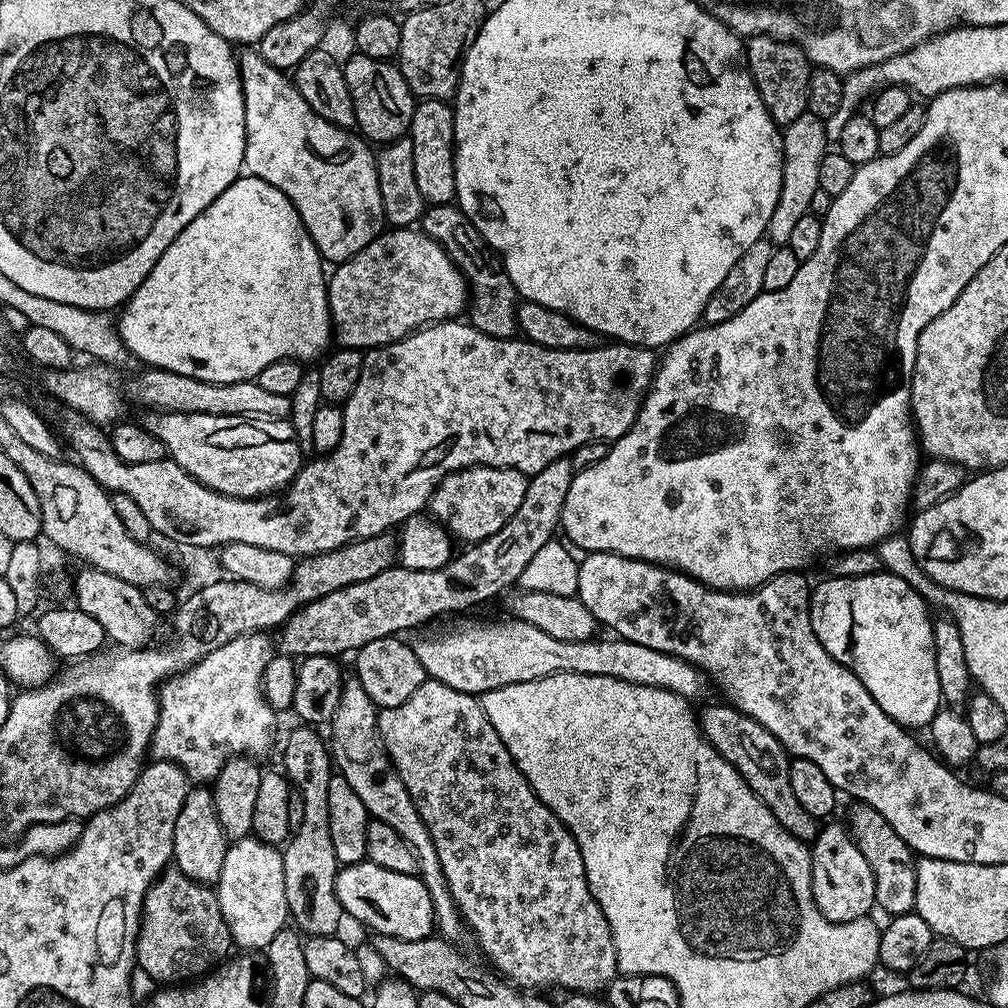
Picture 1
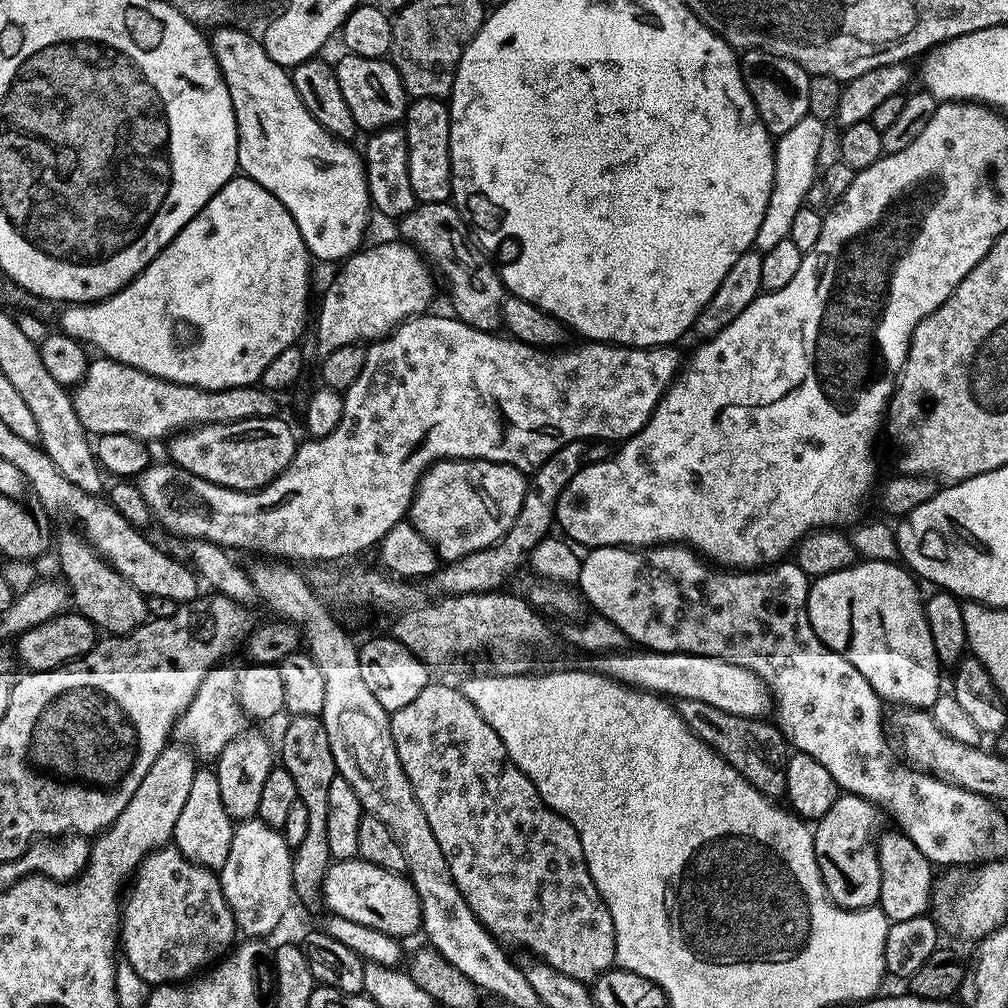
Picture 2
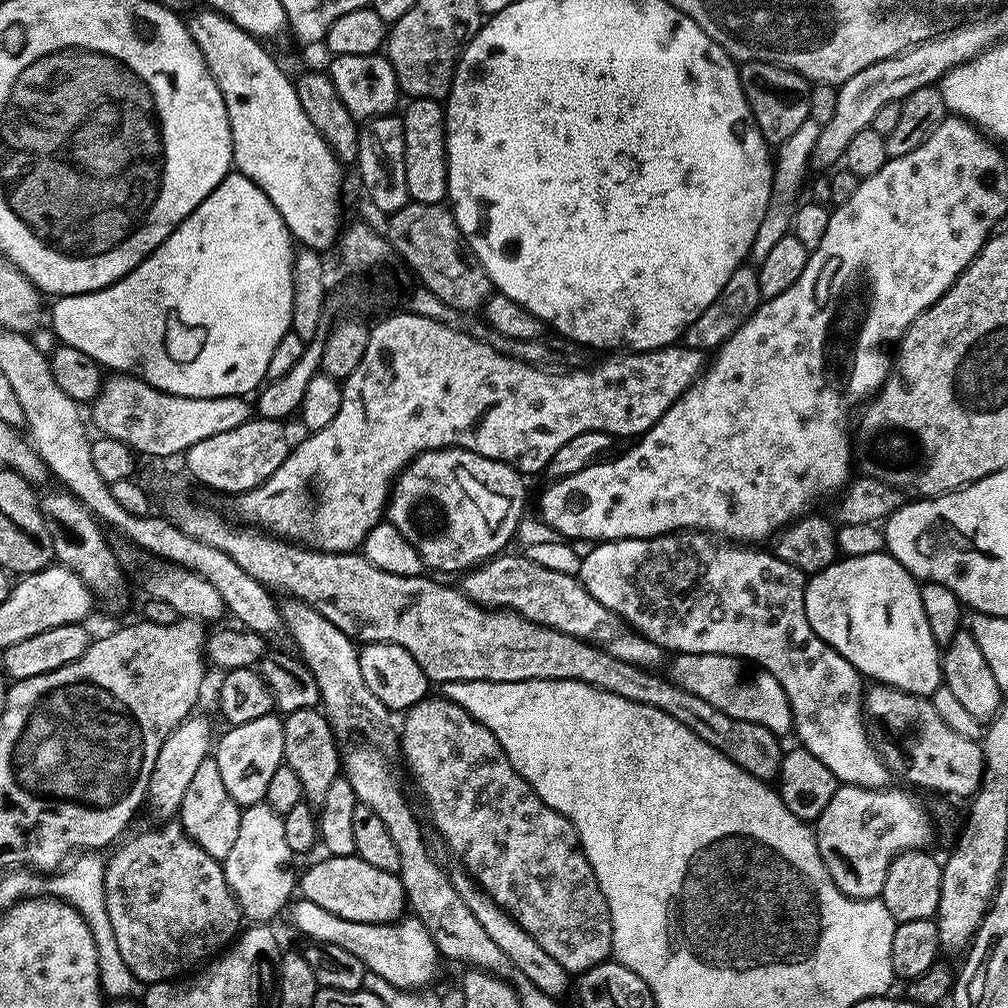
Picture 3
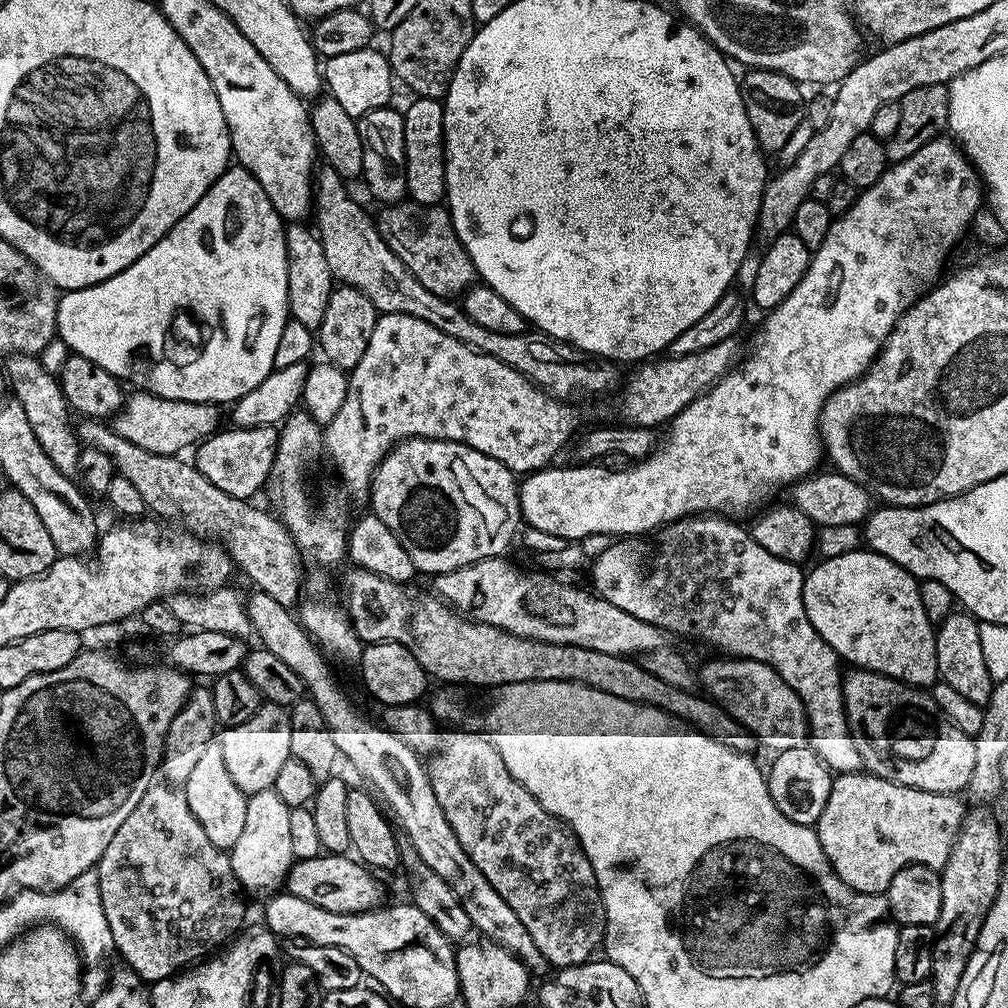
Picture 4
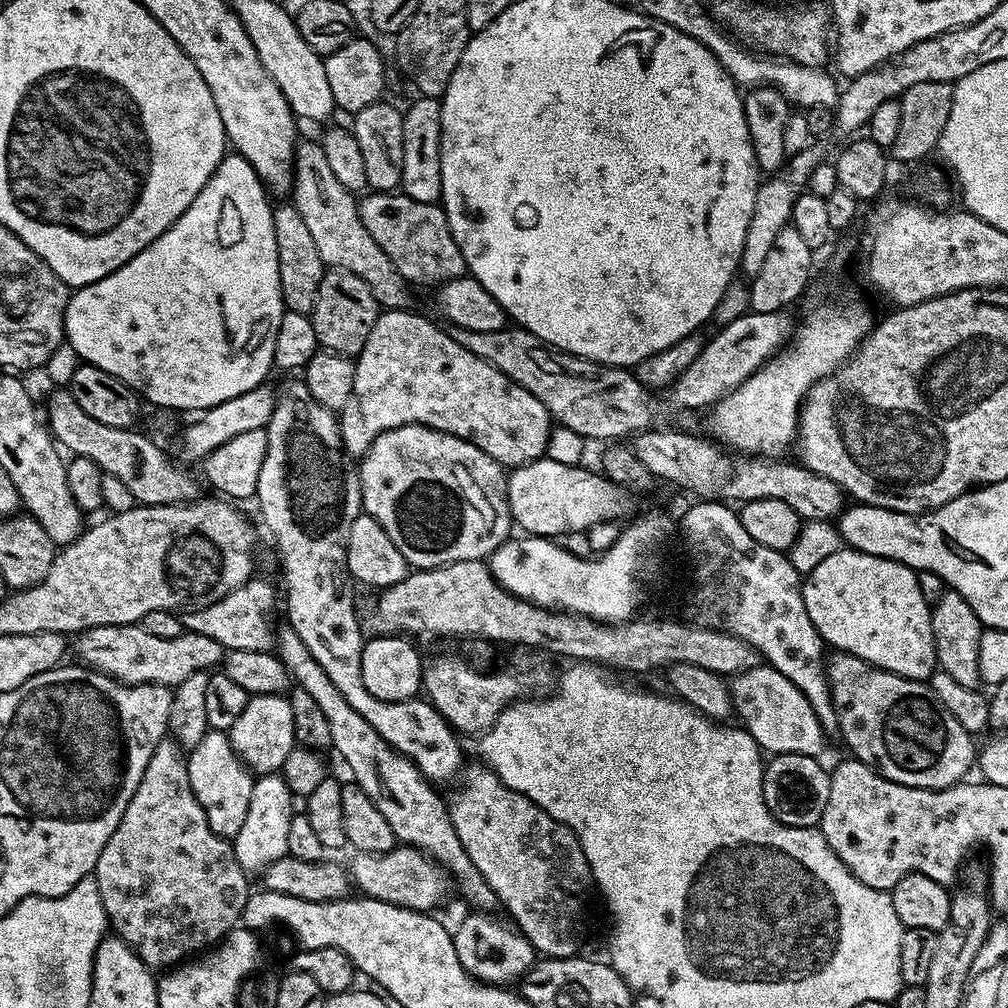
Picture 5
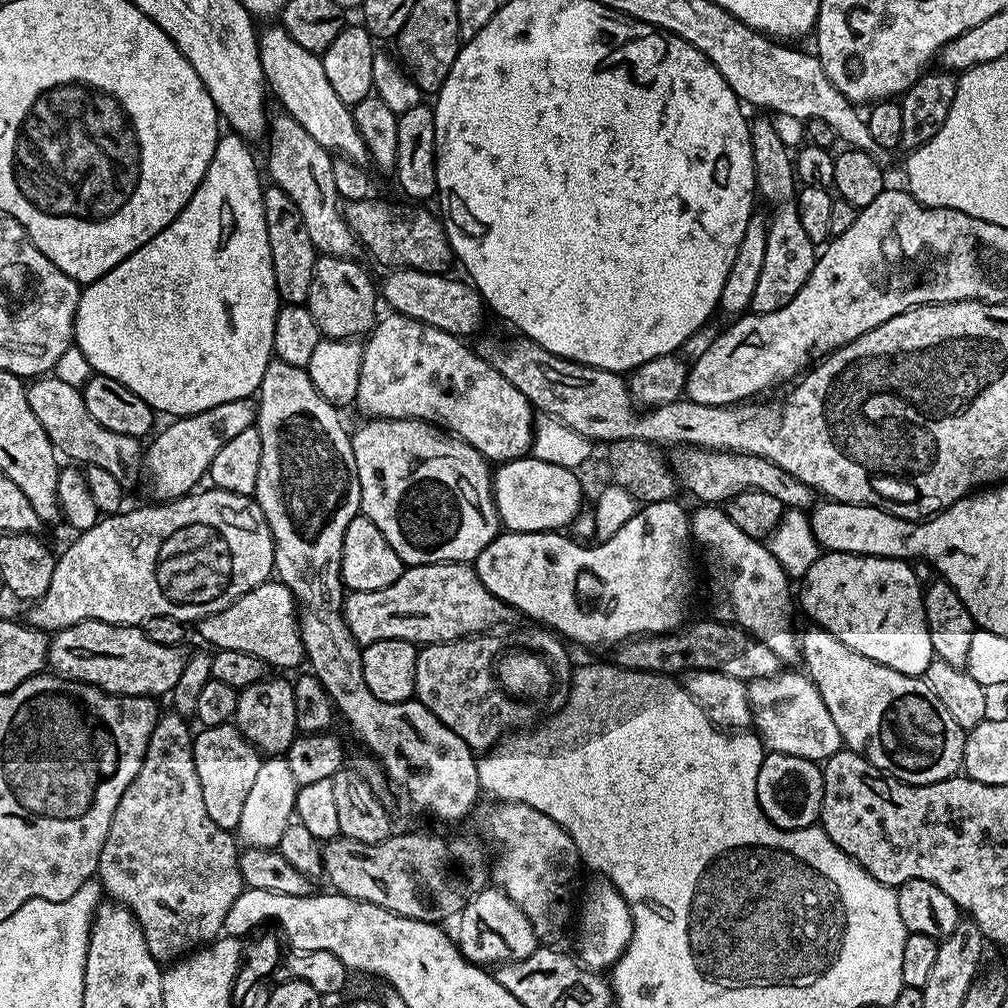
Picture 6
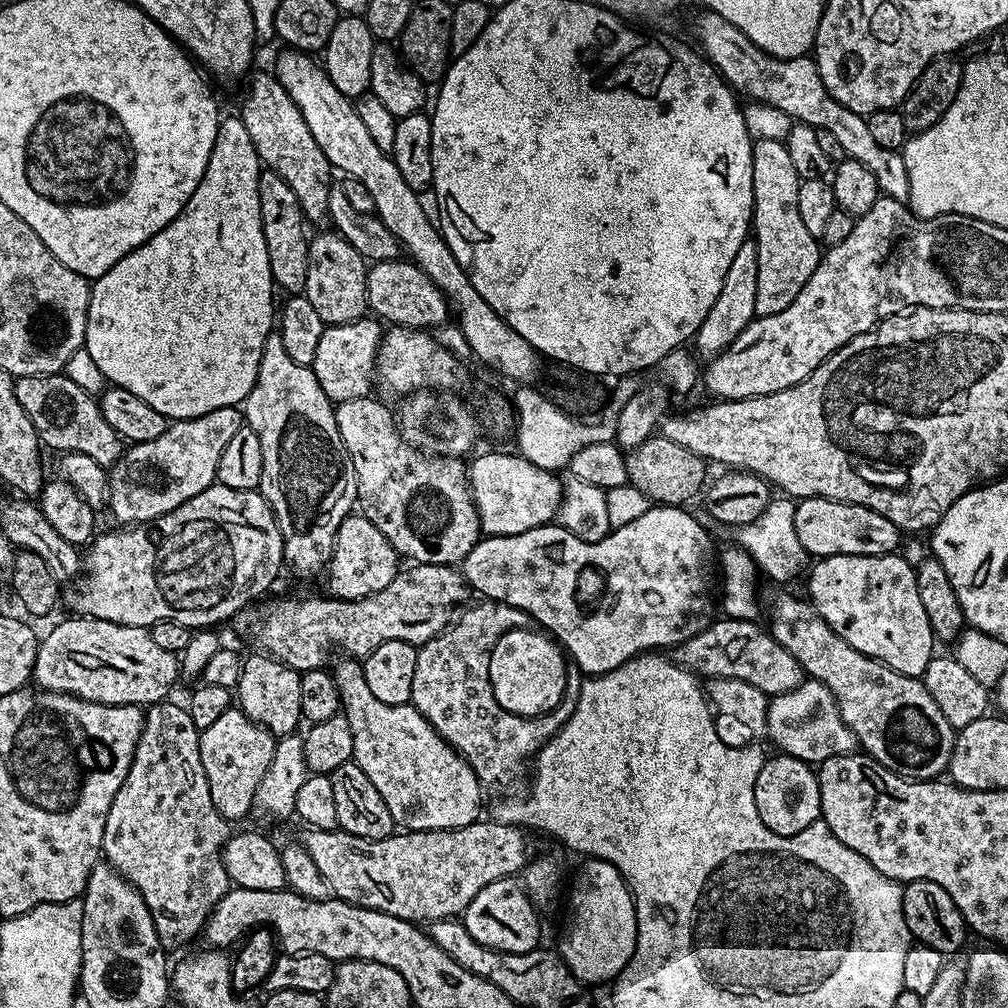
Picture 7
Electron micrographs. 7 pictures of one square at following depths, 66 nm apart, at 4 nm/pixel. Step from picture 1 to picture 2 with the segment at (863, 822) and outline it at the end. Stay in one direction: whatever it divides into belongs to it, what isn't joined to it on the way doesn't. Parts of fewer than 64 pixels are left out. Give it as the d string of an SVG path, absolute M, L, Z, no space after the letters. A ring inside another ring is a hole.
M899 830L885 831L876 841L878 866L880 867L880 899L878 906L889 921L902 918L918 918L929 911L934 887L934 865L910 842L910 838Z

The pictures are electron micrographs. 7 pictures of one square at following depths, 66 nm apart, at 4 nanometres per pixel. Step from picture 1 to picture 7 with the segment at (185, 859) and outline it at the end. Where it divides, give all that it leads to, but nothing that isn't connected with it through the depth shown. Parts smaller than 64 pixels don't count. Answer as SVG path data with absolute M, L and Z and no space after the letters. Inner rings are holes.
M236 706L228 708L212 725L201 731L202 770L206 770L206 782L210 786L214 810L218 810L224 820L235 822L248 811L253 811L256 791L276 753L276 742L277 737L261 724L253 722Z

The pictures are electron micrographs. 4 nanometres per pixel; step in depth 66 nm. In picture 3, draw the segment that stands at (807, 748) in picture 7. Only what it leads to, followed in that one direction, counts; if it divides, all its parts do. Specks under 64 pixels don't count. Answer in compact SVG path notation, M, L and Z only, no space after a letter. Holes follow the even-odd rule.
M686 654L673 655L667 665L667 675L673 684L682 686L682 690L690 690L697 698L703 698L714 706L714 710L722 710L722 714L730 714L730 718L738 718L742 722L754 722L758 726L766 726L778 738L793 731L792 707L786 698L786 690L765 668L757 668L755 664L739 660L736 656L726 654Z

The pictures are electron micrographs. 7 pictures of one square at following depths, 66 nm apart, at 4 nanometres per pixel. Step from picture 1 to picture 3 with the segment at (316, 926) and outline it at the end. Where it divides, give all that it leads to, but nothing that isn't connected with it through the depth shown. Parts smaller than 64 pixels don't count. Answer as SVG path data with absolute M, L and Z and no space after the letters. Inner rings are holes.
M319 707L306 710L294 710L283 717L284 721L284 763L298 774L302 782L304 800L312 806L326 802L326 793L334 778L342 774L342 748L339 748L338 737L332 723Z

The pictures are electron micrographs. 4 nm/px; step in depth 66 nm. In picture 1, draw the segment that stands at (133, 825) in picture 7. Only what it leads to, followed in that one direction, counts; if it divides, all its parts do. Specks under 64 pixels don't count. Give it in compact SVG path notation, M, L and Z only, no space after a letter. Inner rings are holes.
M175 866L165 868L144 899L144 914L140 917L140 933L136 939L139 971L150 974L153 982L176 986L211 972L229 959L233 948L215 887L191 880Z

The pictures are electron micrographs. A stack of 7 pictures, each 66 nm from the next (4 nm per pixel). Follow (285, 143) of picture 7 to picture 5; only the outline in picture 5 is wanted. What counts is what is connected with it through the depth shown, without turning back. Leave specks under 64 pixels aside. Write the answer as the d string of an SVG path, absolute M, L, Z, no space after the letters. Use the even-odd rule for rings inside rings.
M315 139L297 143L296 163L292 169L292 191L290 203L302 214L307 229L315 241L315 249L328 268L350 270L350 274L358 274L366 286L370 286L370 294L374 294L376 303L384 310L404 310L412 300L413 289L408 281L398 274L394 262L386 258L382 246L374 242L374 238L362 226L360 206L357 197L338 182L338 178L330 170L326 162L326 154L322 154L319 143Z

